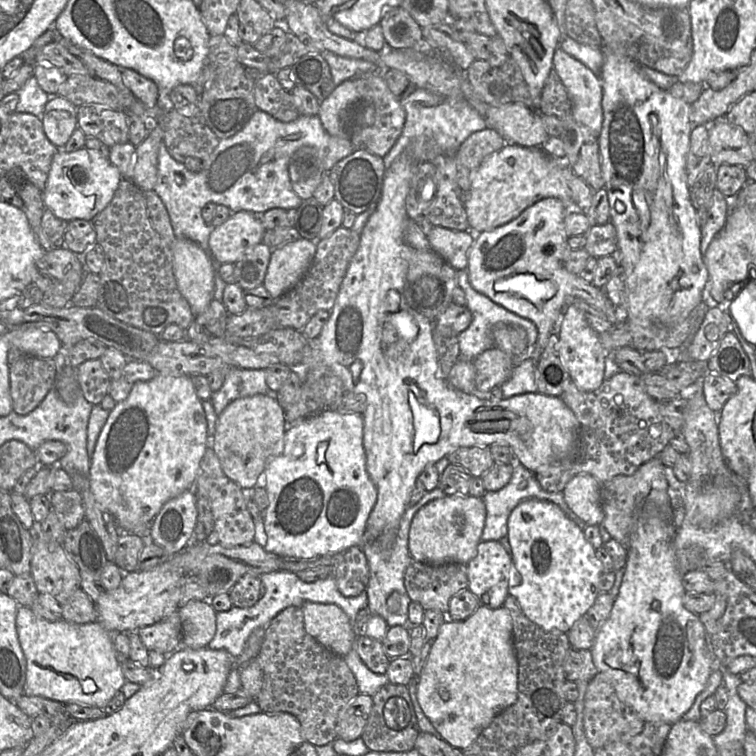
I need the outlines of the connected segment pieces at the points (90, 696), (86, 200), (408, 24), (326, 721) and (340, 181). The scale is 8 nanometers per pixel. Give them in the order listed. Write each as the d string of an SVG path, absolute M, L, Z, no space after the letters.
M20 606L16 628L26 659L25 695L102 709L126 683L116 659L113 634L99 622L47 621L38 617L31 608Z
M85 147L72 152L58 149L43 191L45 207L56 217L69 222L76 219L91 221L111 202L122 174L99 152Z
M401 5L388 10L379 25L392 49L408 49L423 39L422 28Z
M290 606L278 613L266 626L265 636L261 649L256 657L256 660L261 668L262 672L262 687L255 698L255 702L260 706L261 712L275 713L275 712L287 712L295 716L301 725L301 733L305 742L312 744L313 746L323 746L326 744L332 744L337 738L337 724L341 716L342 710L360 693L358 690L356 679L351 672L350 668L346 664L343 657L338 656L324 646L322 646L315 638L307 633L304 627L304 616L301 607Z
M363 148L337 162L328 172L335 190L334 199L341 203L346 211L361 214L372 204L377 204L383 187L385 165L382 157Z

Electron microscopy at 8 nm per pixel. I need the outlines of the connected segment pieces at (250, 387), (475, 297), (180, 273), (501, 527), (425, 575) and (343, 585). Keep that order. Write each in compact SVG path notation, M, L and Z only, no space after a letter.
M228 368L223 385L212 392L210 402L219 416L236 399L256 394L276 397L276 392L266 384L265 369Z
M466 270L457 271L457 283L458 287L460 287L465 293L465 307L467 307L472 314L472 321L469 327L457 336L460 347L460 358L473 360L482 352L494 348L493 328L498 324L522 327L526 332L529 347L531 348L536 344L538 340L538 331L534 323L505 309L485 295L474 290L469 282Z
M176 238L173 244L173 271L182 296L196 316L214 299L216 262L198 243Z
M514 458L513 473L510 481L501 489L497 491L485 492L482 496L486 507L486 520L481 535L482 541L499 541L504 536L507 536L508 532L508 518L511 512L524 500L527 499L538 499L549 501L558 505L564 513L573 520L580 529L584 531L587 526L587 523L578 518L566 505L562 492L547 492L543 490L536 478L535 472L530 471L524 467L517 459Z
M411 558L404 573L404 586L412 602L418 602L423 609L446 613L450 599L460 590L468 587L467 564L448 563L432 565Z
M353 546L342 555L342 560L334 568L334 578L338 590L346 597L356 597L366 590L369 569L363 548Z

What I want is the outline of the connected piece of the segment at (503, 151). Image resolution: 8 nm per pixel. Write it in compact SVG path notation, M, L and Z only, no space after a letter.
M507 143L499 151L484 159L480 166L470 173L470 190L464 203L467 218L472 233L481 233L506 224L518 217L525 209L535 202L548 197L559 199L566 211L580 212L572 199L569 179L572 170L564 159L549 156L541 147L522 147L514 143Z

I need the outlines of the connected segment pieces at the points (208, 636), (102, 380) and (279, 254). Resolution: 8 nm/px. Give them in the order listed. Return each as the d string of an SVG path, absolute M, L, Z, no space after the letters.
M191 600L178 608L182 624L182 646L206 647L216 632L216 610L209 601Z
M100 359L87 360L76 368L76 374L85 399L92 405L99 405L108 395L111 378Z
M299 239L272 249L263 286L274 298L294 288L309 269L317 242Z

